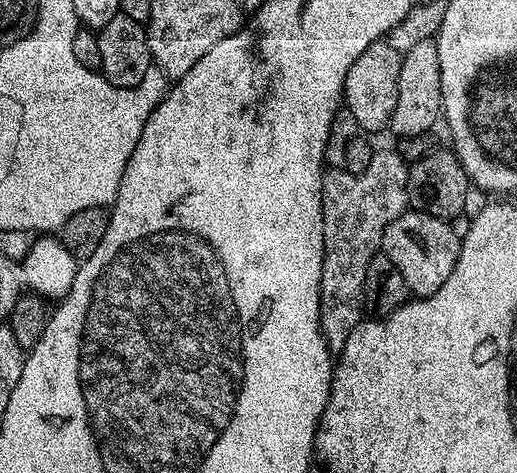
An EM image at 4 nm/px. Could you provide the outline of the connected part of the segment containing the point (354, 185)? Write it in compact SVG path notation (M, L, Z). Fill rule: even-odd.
M388 149L373 152L370 167L361 173L349 173L343 167L332 167L325 172L322 187L322 207L324 208L324 262L322 263L322 287L320 288L320 333L326 339L328 348L338 351L350 339L350 331L359 325L365 316L364 284L366 267L370 259L381 252L382 235L398 215L409 208L408 204L409 162L399 152Z

